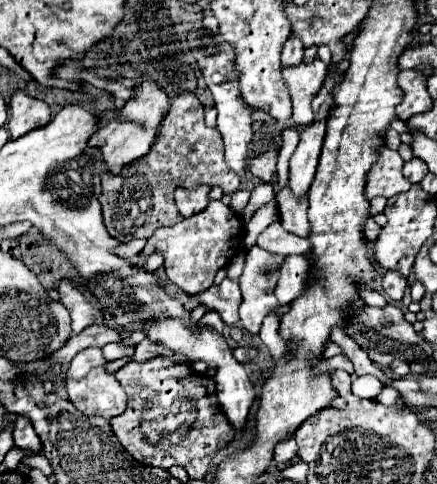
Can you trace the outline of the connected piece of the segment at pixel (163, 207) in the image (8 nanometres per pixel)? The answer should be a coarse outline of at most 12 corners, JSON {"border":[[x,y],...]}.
{"border":[[191,92],[173,100],[151,152],[101,178],[119,242],[183,220],[175,188],[239,178]]}

